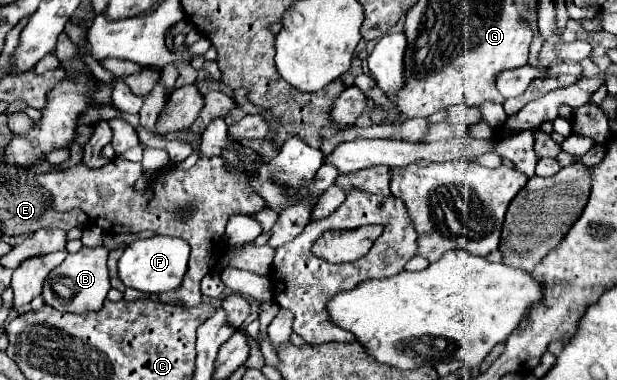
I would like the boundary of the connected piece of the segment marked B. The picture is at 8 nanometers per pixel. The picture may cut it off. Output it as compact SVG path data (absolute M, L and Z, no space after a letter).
M81 248L77 254L69 254L59 268L55 268L45 284L43 284L43 302L53 306L59 312L73 312L73 314L83 314L83 312L97 312L105 296L109 292L109 272L107 272L107 250L101 248Z

